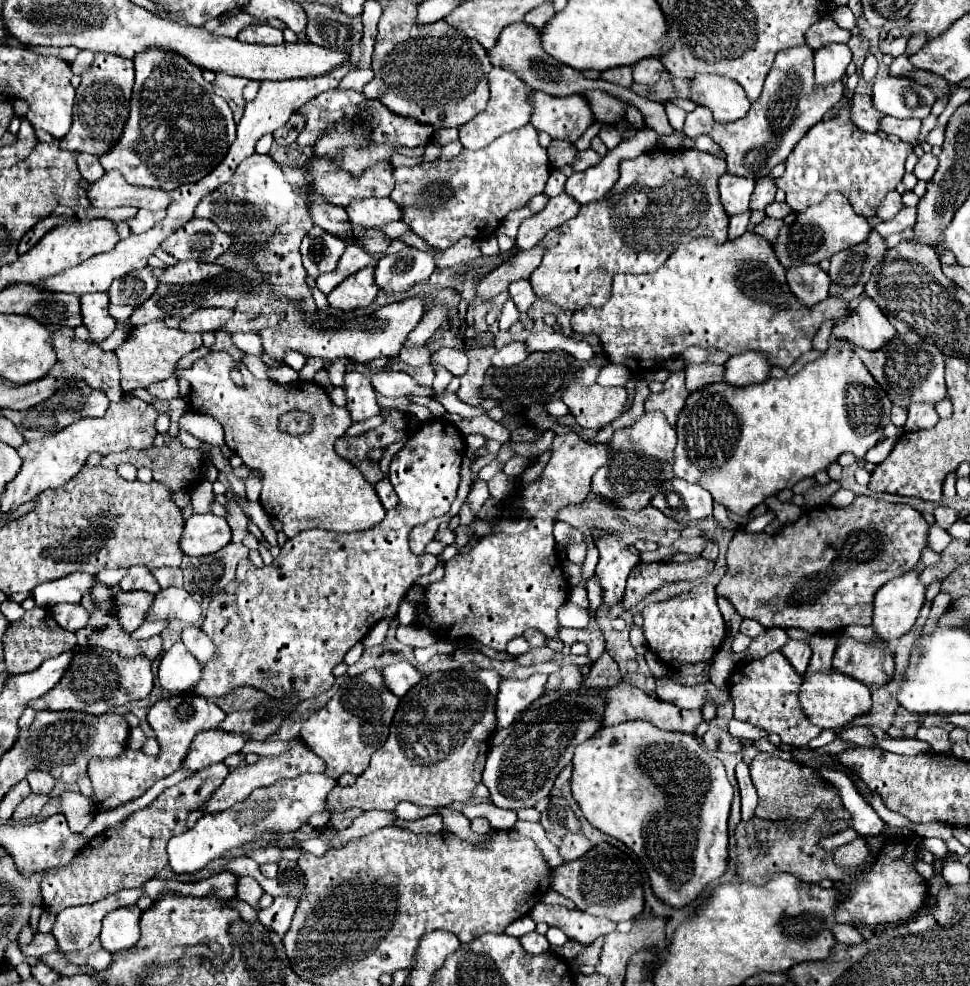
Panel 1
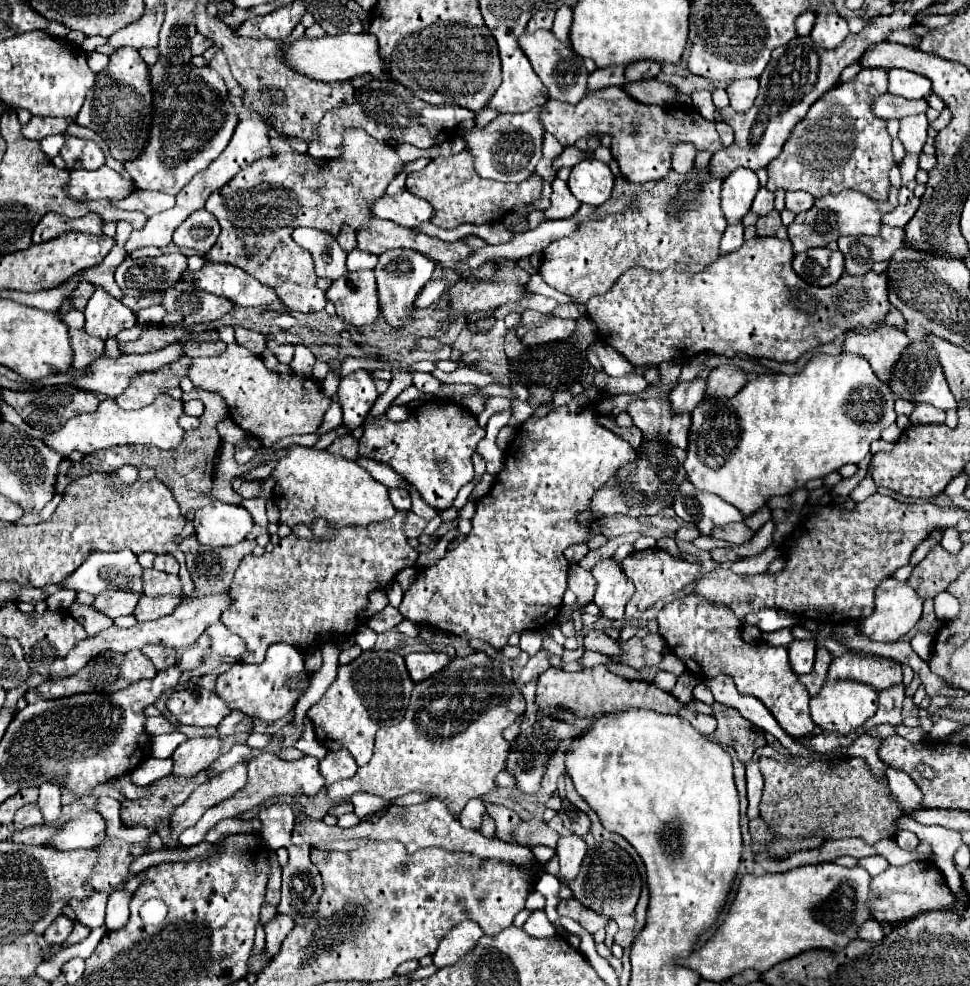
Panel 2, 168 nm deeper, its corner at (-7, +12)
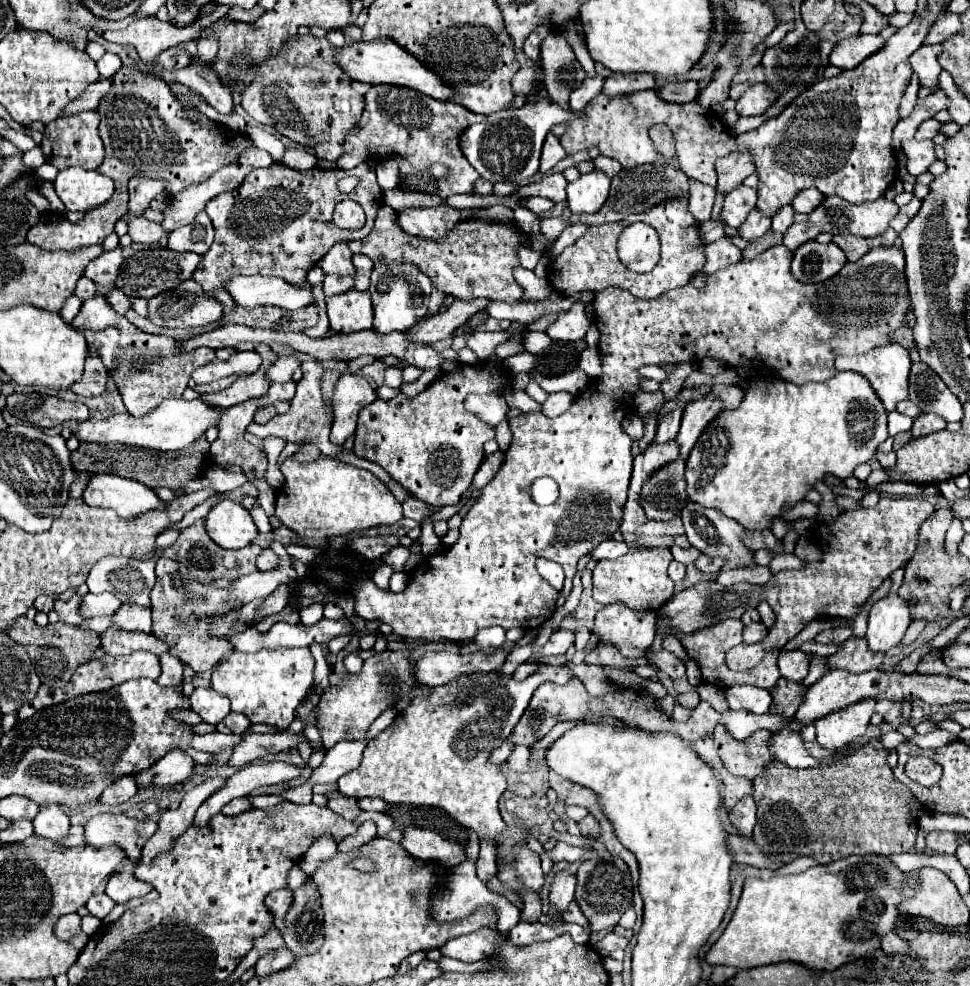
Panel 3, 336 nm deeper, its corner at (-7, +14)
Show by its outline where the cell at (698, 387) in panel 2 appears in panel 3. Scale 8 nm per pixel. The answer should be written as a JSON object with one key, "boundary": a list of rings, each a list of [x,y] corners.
{"boundary":[[[682,407],[674,409],[672,413],[664,415],[662,421],[658,423],[658,431],[656,431],[656,437],[654,441],[658,443],[666,443],[666,441],[672,441],[680,429],[680,419],[682,419]]]}

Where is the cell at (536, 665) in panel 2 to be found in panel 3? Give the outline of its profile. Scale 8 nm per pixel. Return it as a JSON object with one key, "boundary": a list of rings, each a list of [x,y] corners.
{"boundary":[[[558,629],[550,639],[548,643],[538,651],[534,653],[534,657],[550,657],[550,655],[564,655],[570,645],[574,643],[574,637],[576,637],[576,631],[568,631],[568,629]]]}

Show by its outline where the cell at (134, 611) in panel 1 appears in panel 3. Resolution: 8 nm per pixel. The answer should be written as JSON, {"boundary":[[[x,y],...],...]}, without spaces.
{"boundary":[[[88,593],[88,595],[82,597],[82,603],[80,603],[80,615],[82,615],[82,617],[110,615],[110,613],[116,613],[120,605],[122,605],[122,601],[118,601],[112,593],[102,593],[102,595]]]}

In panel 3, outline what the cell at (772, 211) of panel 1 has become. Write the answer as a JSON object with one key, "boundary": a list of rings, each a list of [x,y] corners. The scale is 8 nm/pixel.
{"boundary":[[[810,187],[810,189],[804,189],[796,195],[792,207],[796,213],[812,213],[822,201],[824,201],[824,195],[818,193],[818,189]]]}

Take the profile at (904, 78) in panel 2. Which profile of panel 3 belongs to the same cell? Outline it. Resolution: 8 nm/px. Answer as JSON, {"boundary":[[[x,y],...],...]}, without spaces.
{"boundary":[[[922,45],[918,47],[912,57],[910,57],[910,65],[914,69],[914,73],[920,79],[922,87],[936,87],[938,75],[942,71],[940,63],[938,63],[938,55],[942,53],[942,45]]]}

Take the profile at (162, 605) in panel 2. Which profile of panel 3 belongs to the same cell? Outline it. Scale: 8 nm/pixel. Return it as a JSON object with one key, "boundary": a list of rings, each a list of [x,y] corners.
{"boundary":[[[122,605],[118,613],[112,615],[112,625],[122,631],[140,631],[150,633],[152,631],[152,619],[148,607],[138,605]]]}

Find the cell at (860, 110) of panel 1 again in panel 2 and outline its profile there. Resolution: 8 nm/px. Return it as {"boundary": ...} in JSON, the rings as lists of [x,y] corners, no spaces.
{"boundary":[[[884,93],[874,101],[874,113],[880,119],[900,119],[904,115],[922,113],[926,109],[928,109],[928,103],[924,99],[922,101],[908,101],[904,97],[894,97],[890,93]]]}

